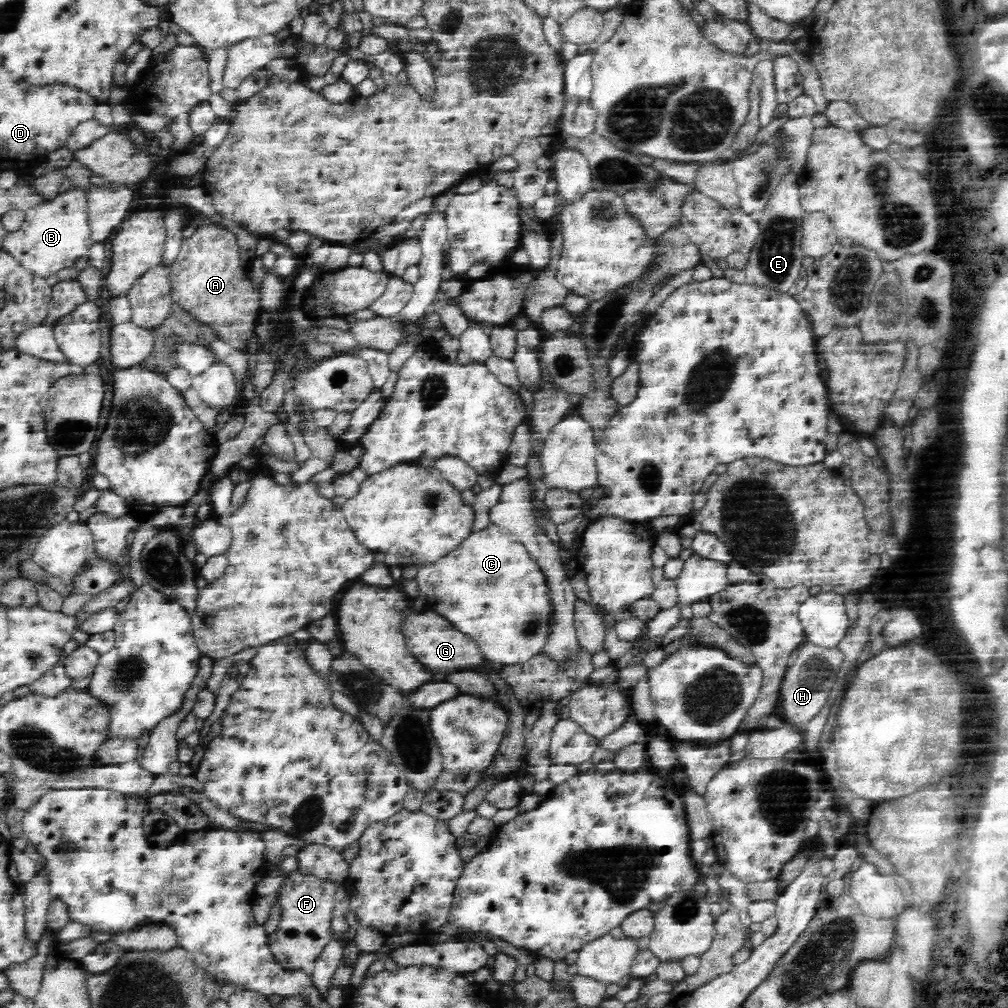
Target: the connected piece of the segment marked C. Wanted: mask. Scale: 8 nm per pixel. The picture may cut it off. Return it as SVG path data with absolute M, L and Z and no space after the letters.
M490 523L480 531L471 532L456 546L456 550L449 551L432 564L417 567L415 580L419 592L426 595L427 608L447 618L456 630L476 642L486 661L514 666L541 652L548 634L551 611L544 576L526 547L499 526Z

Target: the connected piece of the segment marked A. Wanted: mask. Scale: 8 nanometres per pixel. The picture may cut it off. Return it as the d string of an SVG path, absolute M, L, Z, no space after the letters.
M203 218L196 232L183 240L177 259L171 264L169 282L173 303L210 325L228 345L247 352L262 309L260 292L251 282L249 270L241 264L236 241L234 233Z

